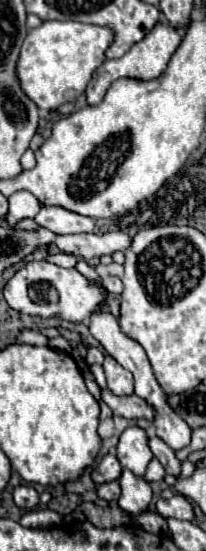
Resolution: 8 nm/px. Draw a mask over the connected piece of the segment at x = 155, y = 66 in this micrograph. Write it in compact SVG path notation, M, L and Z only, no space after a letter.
M158 22L138 44L134 44L122 58L116 58L116 60L104 60L92 74L92 80L86 88L86 98L88 98L88 104L100 104L106 90L110 88L110 84L122 76L130 76L130 78L138 78L138 80L152 80L152 78L158 78L164 70L166 70L166 64L170 60L170 56L176 52L176 48L180 46L182 42L182 36L180 32L170 26L168 22Z

